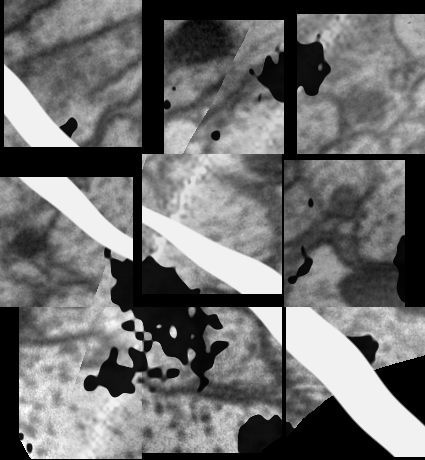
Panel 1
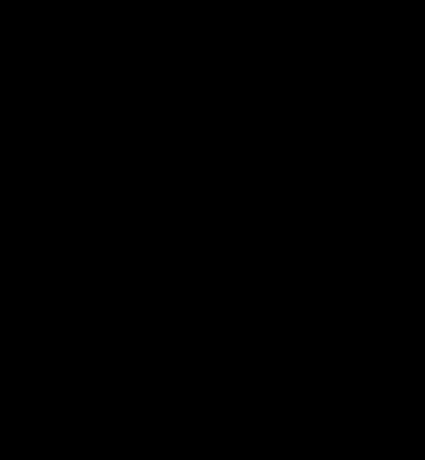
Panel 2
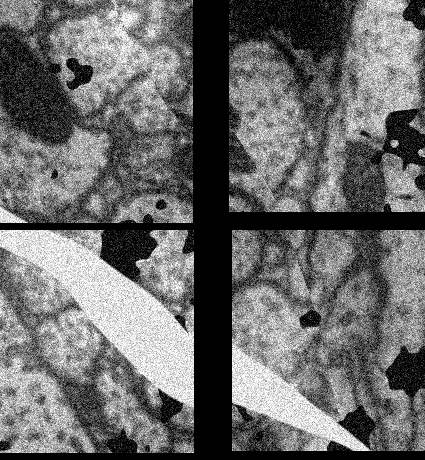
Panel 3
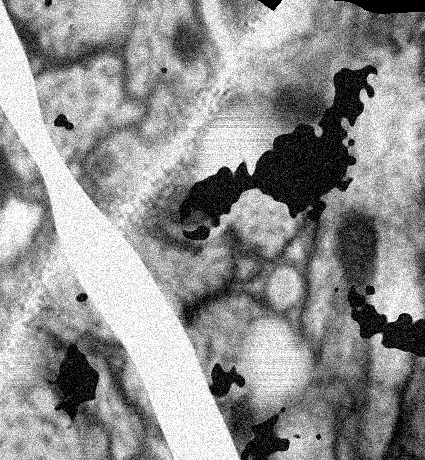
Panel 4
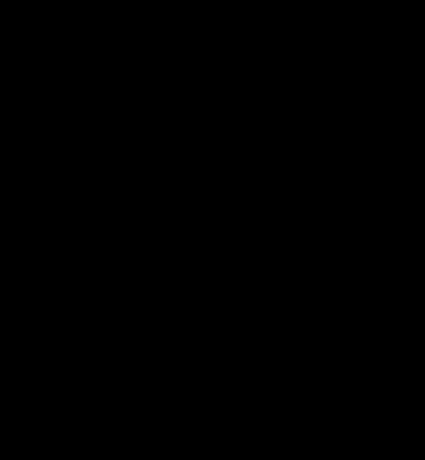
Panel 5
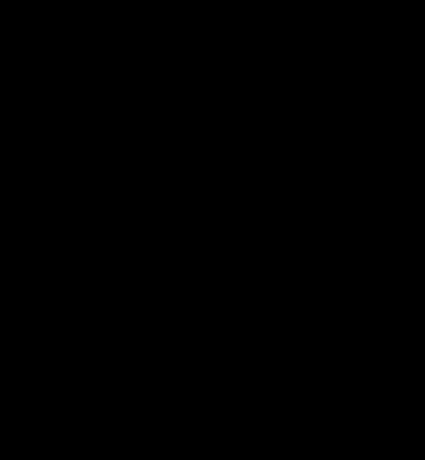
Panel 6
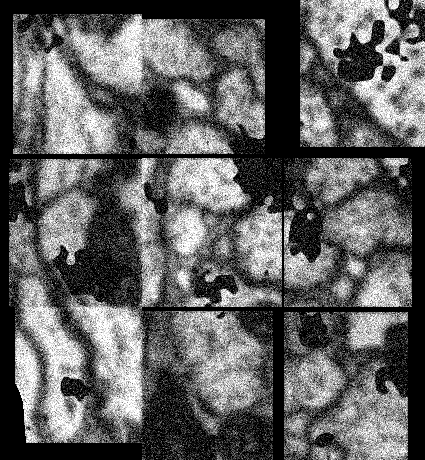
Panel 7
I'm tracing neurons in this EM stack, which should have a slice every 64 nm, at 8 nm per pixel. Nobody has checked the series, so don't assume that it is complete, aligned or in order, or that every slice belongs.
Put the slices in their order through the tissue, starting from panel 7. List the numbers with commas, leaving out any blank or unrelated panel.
7, 3, 4, 1

